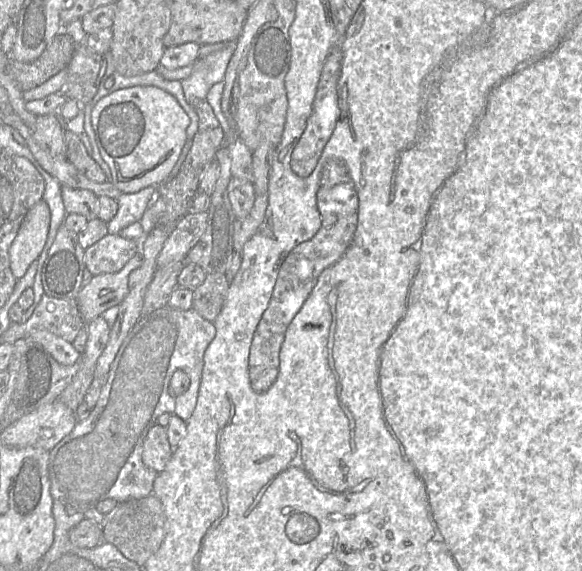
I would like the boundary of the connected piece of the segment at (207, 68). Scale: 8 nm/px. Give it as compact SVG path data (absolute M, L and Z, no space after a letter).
M237 41L226 42L222 49L195 61L190 76L181 81L185 97L192 107L195 108L198 103L206 99L214 84L224 81L236 47Z

